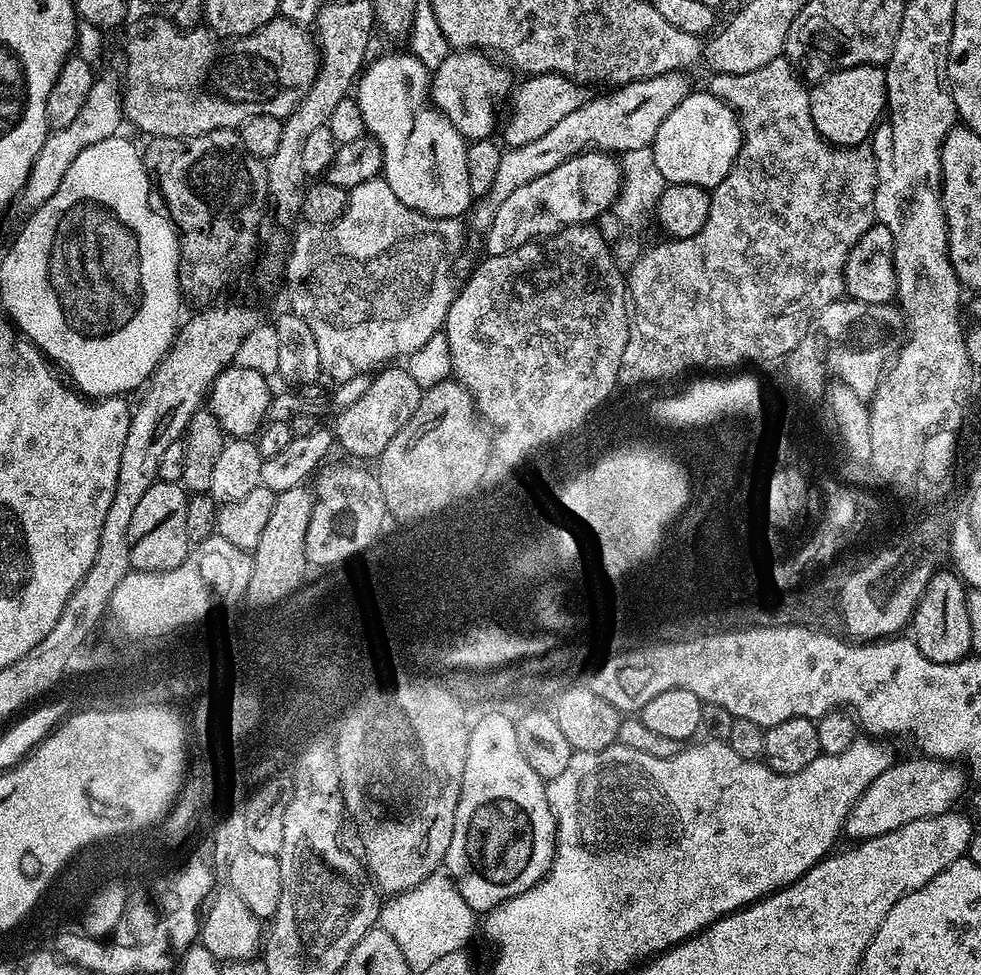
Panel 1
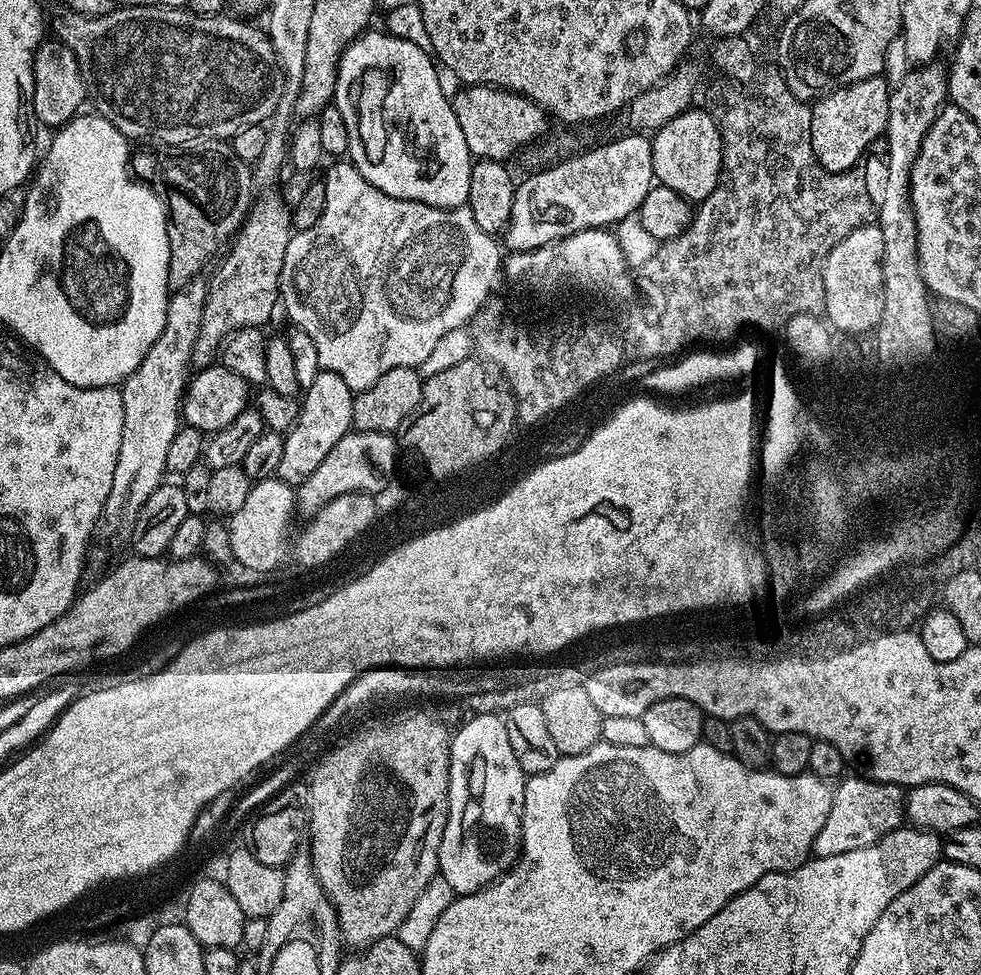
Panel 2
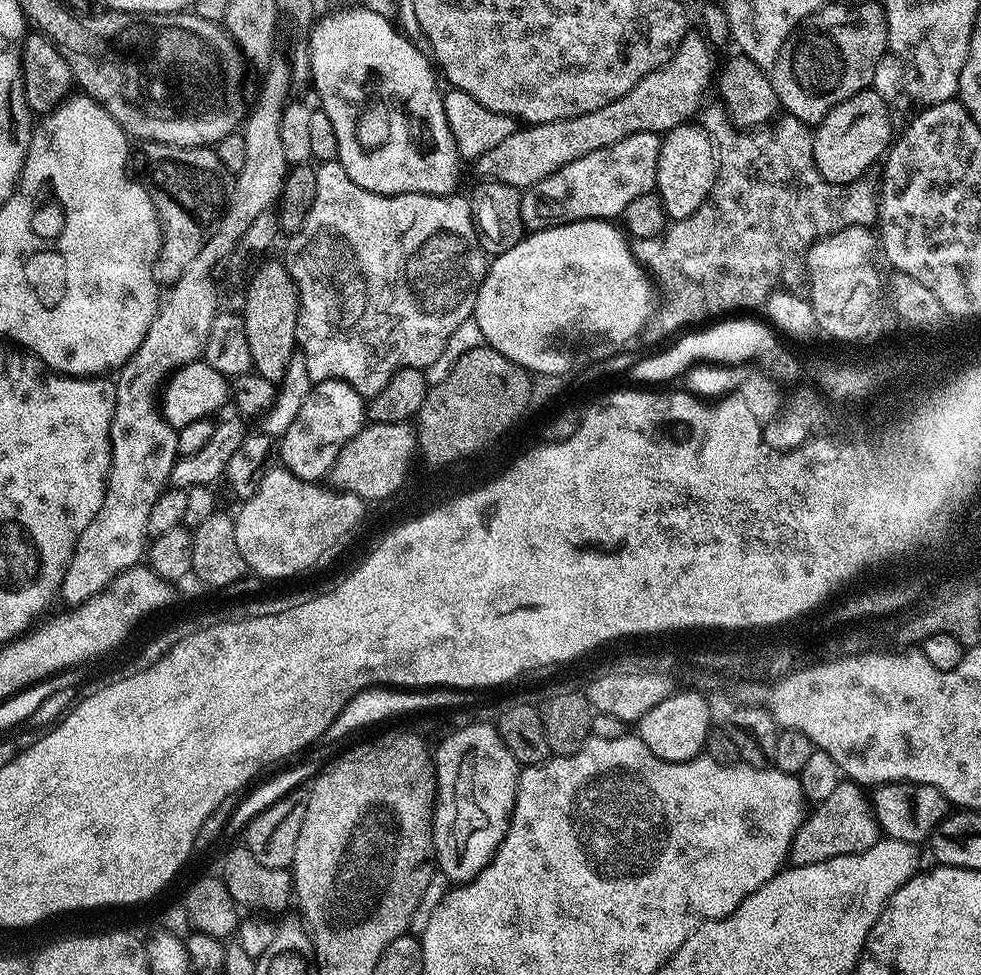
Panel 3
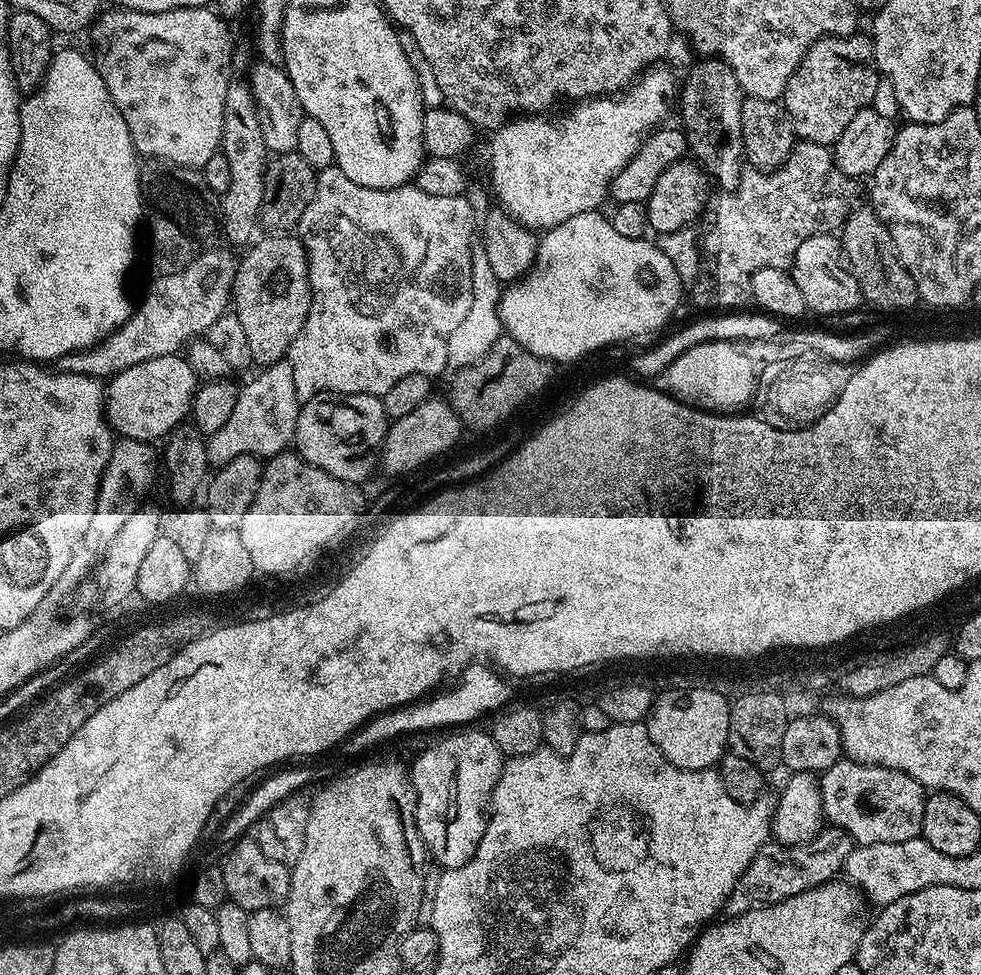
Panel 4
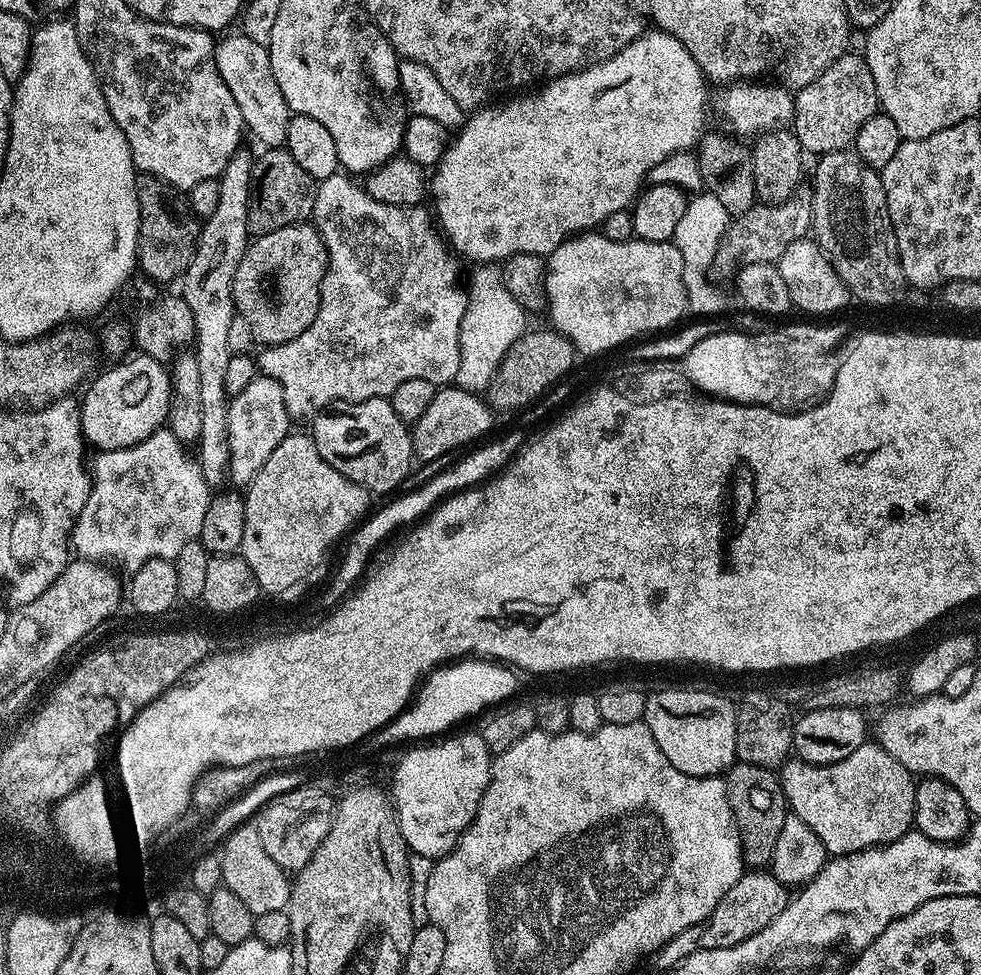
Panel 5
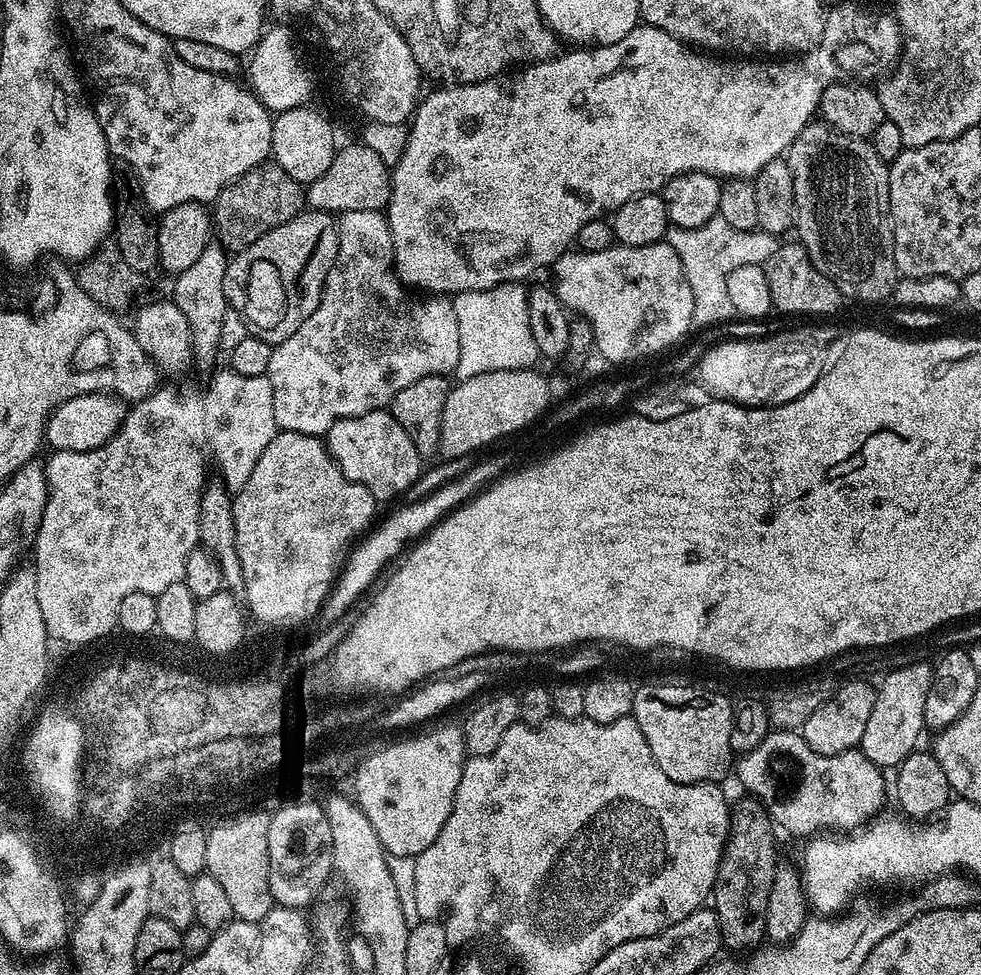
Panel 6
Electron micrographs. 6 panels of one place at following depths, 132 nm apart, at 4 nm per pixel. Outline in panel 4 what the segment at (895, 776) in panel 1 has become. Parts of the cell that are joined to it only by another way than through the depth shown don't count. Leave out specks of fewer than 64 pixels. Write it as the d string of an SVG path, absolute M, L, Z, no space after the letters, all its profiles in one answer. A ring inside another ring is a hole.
M825 826L810 843L798 844L789 849L786 864L783 866L779 859L783 849L774 842L765 844L751 860L742 878L735 884L725 904L725 913L731 917L738 916L750 909L761 908L765 904L776 904L778 901L816 888L820 884L829 883L841 875L844 860L852 853L853 847L852 837L846 835L843 830Z

